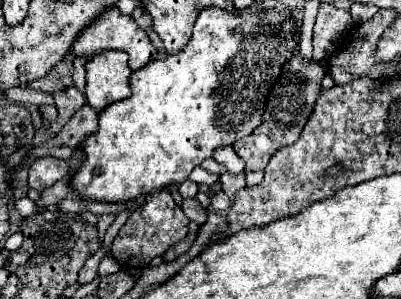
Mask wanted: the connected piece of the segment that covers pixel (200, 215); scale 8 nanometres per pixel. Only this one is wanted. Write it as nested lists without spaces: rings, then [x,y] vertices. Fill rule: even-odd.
[[[184,199],[182,201],[182,211],[186,213],[186,217],[198,225],[202,225],[206,221],[206,211],[204,207],[196,201],[196,199]]]

